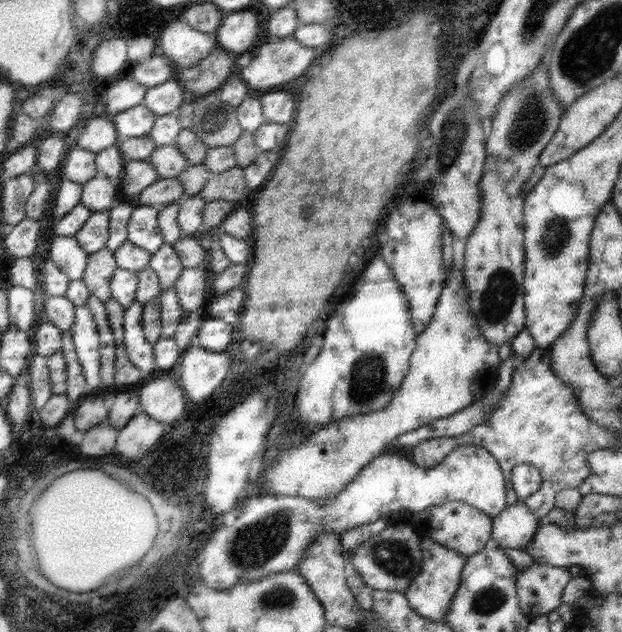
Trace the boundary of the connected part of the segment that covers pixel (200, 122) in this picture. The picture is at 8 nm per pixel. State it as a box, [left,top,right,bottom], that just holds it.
[190,94,243,148]

